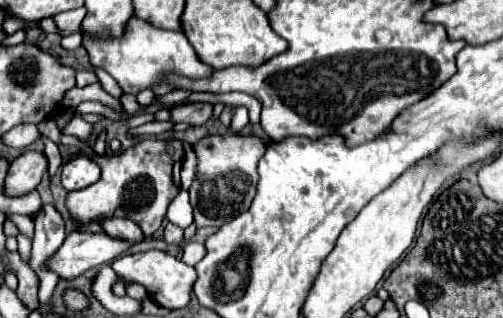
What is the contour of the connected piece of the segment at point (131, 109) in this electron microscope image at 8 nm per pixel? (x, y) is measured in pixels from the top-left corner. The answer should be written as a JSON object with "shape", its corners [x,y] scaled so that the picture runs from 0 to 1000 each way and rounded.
{"shape":[[[250,292],[245,296],[239,305],[239,321],[245,340],[249,343],[249,349],[252,349],[254,355],[268,355],[288,343],[288,336],[276,333],[270,314],[270,302],[262,296],[250,296]]]}

